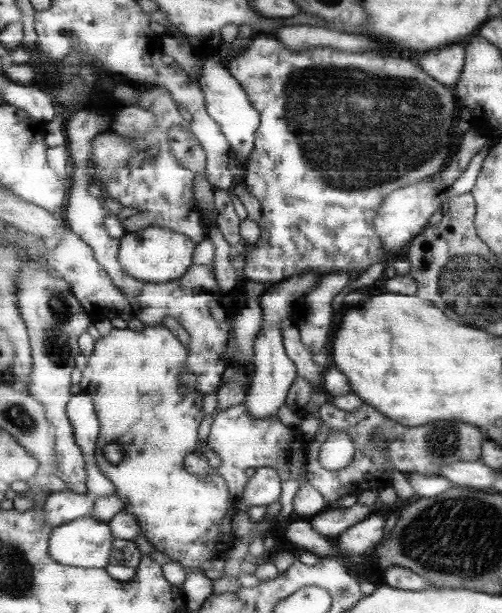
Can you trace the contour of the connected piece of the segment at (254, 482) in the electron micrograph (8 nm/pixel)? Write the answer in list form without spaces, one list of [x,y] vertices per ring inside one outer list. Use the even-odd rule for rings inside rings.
[[[258,467],[246,483],[239,500],[246,501],[251,507],[268,507],[280,501],[282,496],[282,479],[279,472],[272,467]]]

